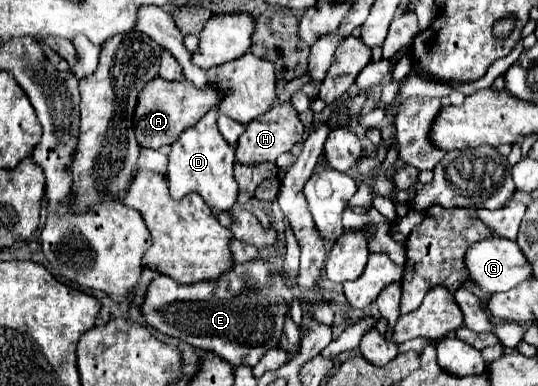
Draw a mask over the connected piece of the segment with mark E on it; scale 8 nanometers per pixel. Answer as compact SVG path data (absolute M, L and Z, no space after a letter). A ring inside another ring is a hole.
M273 262L237 264L233 274L225 274L217 284L181 286L169 276L157 276L149 282L141 314L145 324L161 334L179 338L195 348L215 352L225 362L239 366L255 366L269 350L279 344L283 334L283 318L293 300Z

